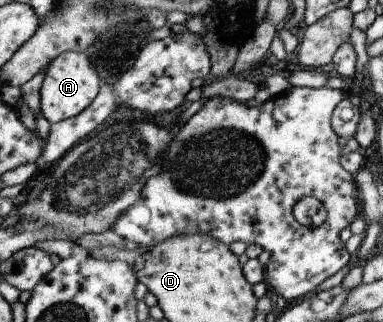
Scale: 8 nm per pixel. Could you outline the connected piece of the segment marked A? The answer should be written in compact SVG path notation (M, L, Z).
M65 52L52 61L47 71L47 79L40 92L42 115L51 125L78 117L93 105L100 88L101 79L91 67L91 59L87 57L87 53Z

